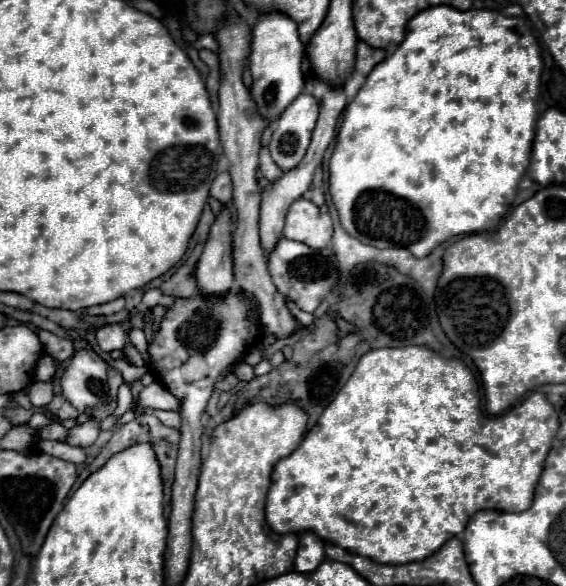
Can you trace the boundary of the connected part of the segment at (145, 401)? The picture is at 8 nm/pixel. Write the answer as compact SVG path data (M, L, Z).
M151 383L149 387L143 387L143 391L137 395L133 405L135 405L135 413L143 413L149 409L167 409L167 411L179 409L179 401L175 401L175 397L171 397L171 393L167 393L167 389L163 389L163 385L159 383Z

